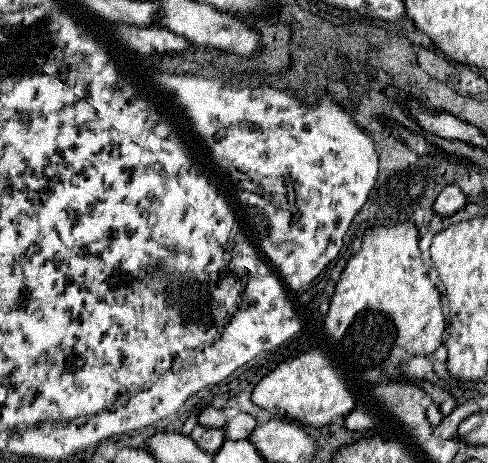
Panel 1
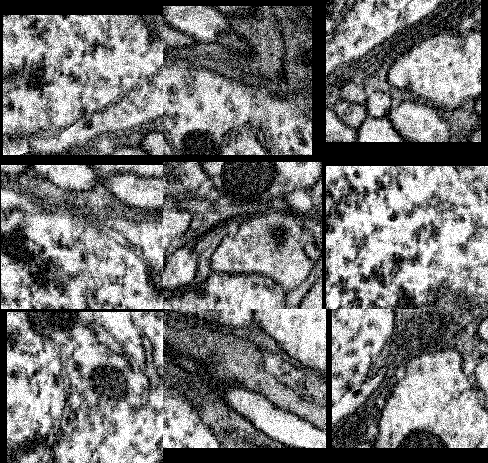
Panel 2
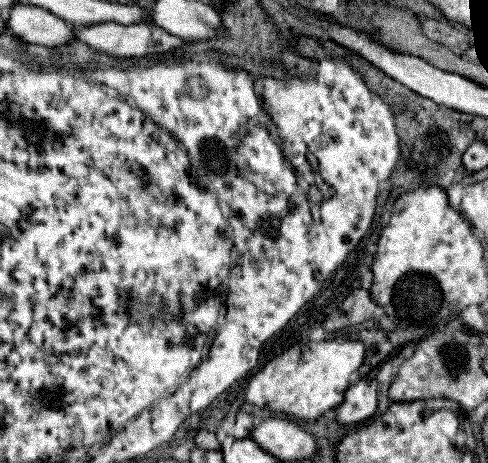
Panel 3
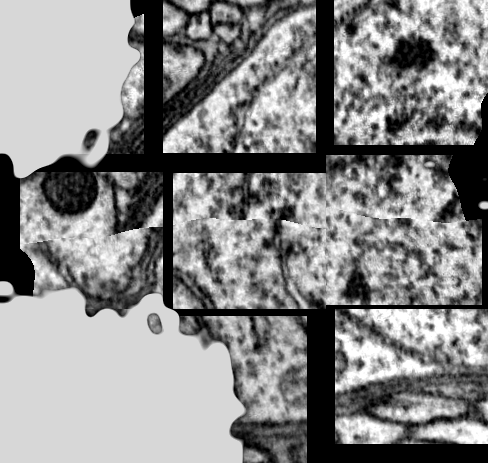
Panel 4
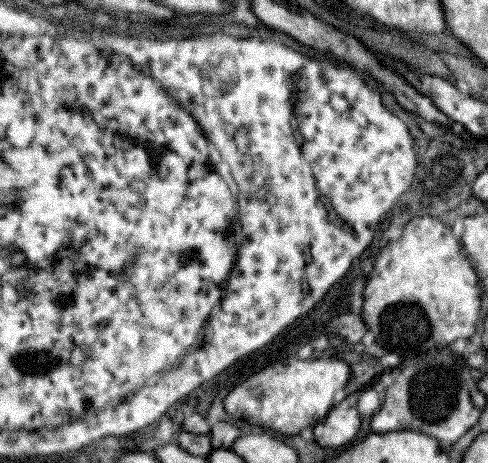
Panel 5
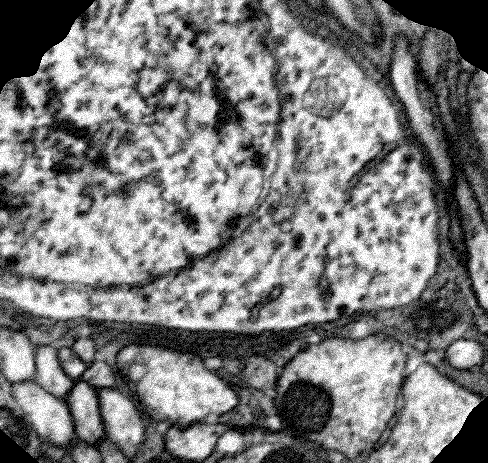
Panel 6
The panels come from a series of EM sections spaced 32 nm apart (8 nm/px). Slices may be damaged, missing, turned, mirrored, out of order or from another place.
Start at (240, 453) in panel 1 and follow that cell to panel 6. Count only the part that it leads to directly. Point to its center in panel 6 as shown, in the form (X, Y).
(84, 403)

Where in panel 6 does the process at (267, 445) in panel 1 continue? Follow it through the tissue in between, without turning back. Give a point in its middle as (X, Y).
(125, 429)

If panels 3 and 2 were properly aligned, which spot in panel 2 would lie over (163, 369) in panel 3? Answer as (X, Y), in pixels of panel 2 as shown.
(143, 61)

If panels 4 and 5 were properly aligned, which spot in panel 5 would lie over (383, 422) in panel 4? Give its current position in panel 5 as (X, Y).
(175, 3)

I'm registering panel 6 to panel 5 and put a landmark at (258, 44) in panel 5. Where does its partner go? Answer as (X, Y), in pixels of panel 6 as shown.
(376, 98)

